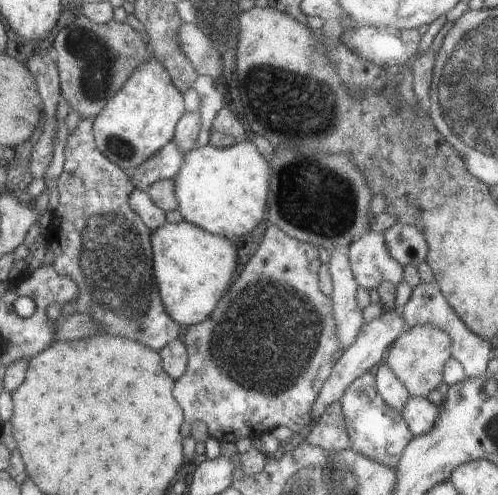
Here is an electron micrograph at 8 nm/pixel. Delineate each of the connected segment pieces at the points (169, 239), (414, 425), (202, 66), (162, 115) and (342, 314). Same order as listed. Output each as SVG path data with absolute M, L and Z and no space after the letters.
M165 221L160 228L152 231L151 244L154 279L170 318L186 326L206 320L230 288L238 260L234 242L186 221Z
M412 397L404 406L401 416L412 432L413 437L423 436L434 428L438 421L440 408L426 397Z
M183 24L179 31L179 46L182 53L192 62L198 75L205 75L214 80L224 75L222 56L200 24Z
M152 58L131 75L100 115L94 118L96 146L110 162L124 170L140 167L174 139L179 119L187 111L183 96L164 66Z
M340 248L329 252L329 269L333 280L330 297L333 300L334 318L338 326L338 340L346 350L356 340L365 318L357 298L359 284L352 272L348 254L344 254Z

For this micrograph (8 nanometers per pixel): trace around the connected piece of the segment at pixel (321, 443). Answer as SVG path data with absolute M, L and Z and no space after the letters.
M340 401L327 406L320 420L313 425L314 428L305 438L306 442L310 442L312 446L318 446L327 452L352 449Z

